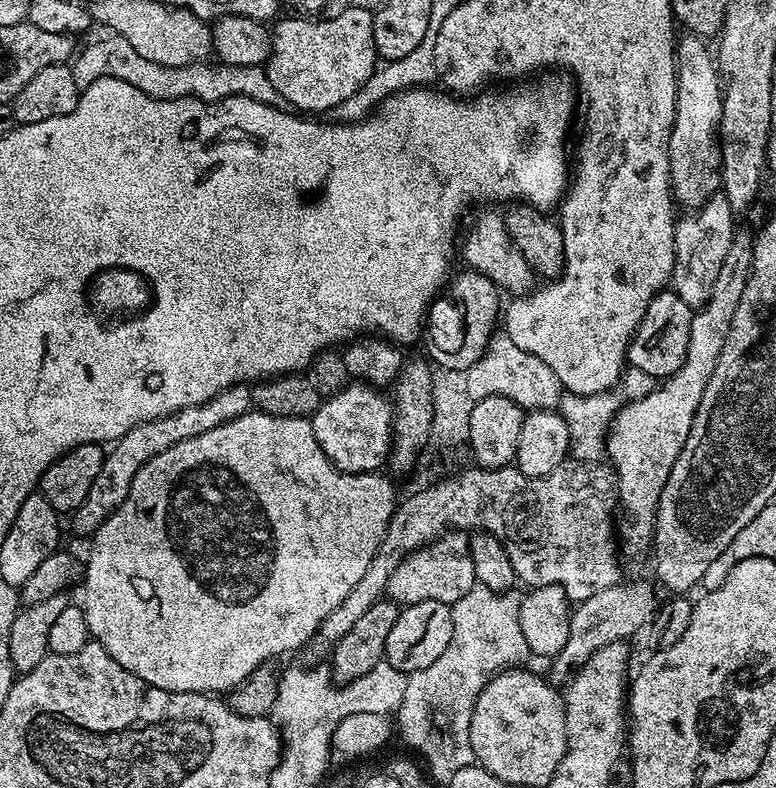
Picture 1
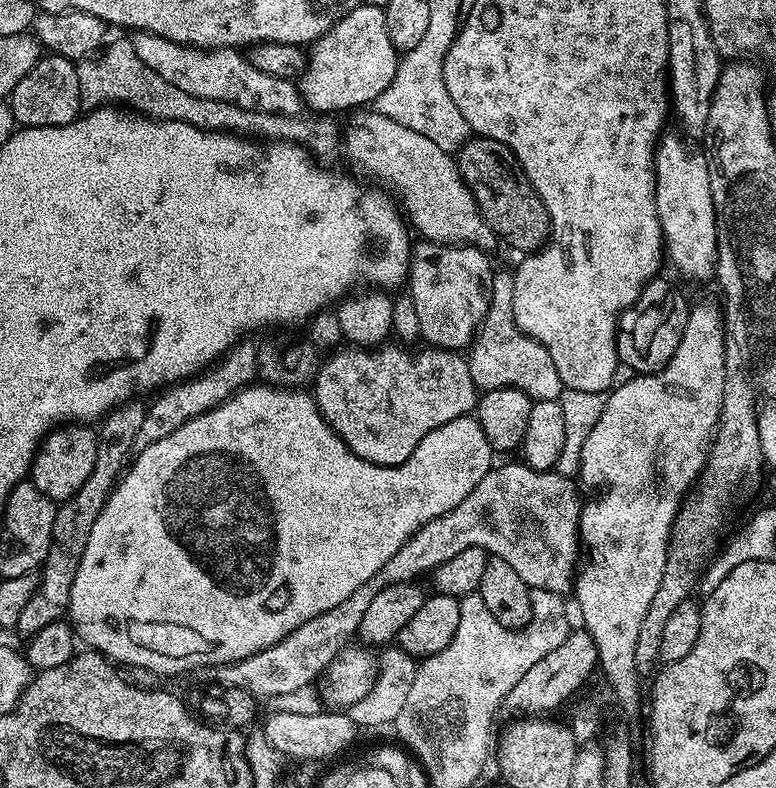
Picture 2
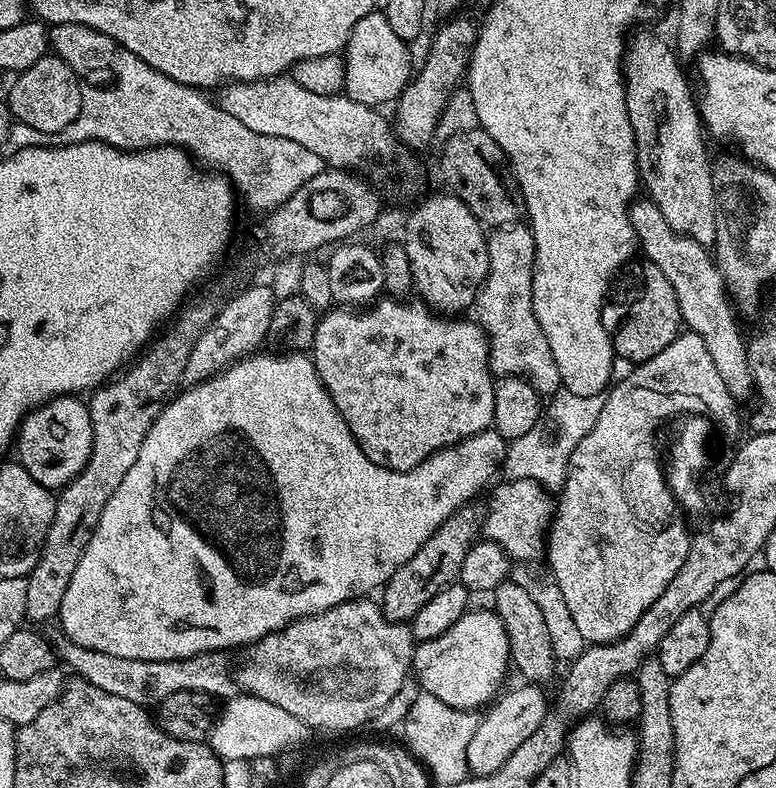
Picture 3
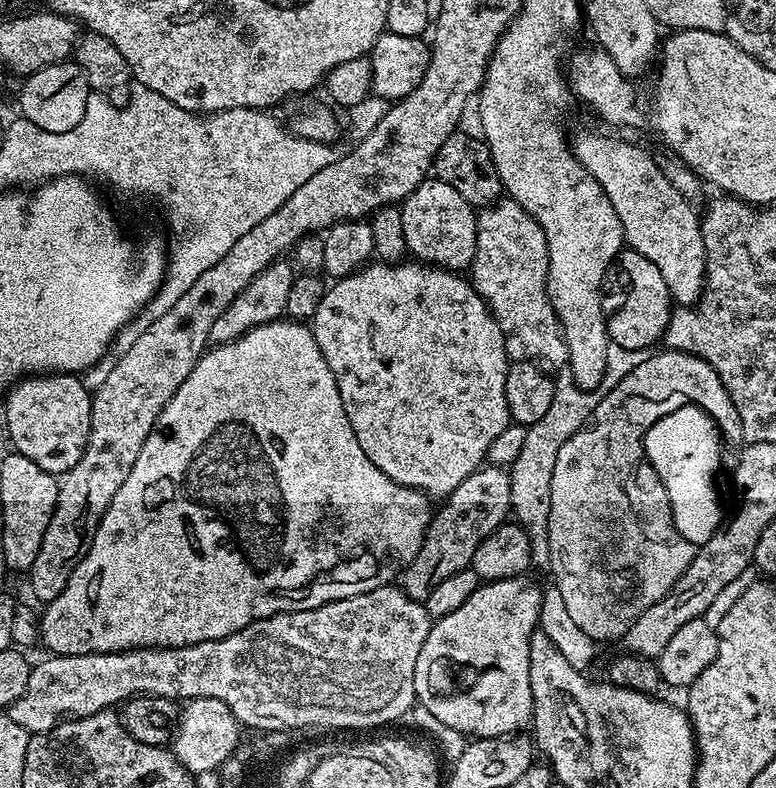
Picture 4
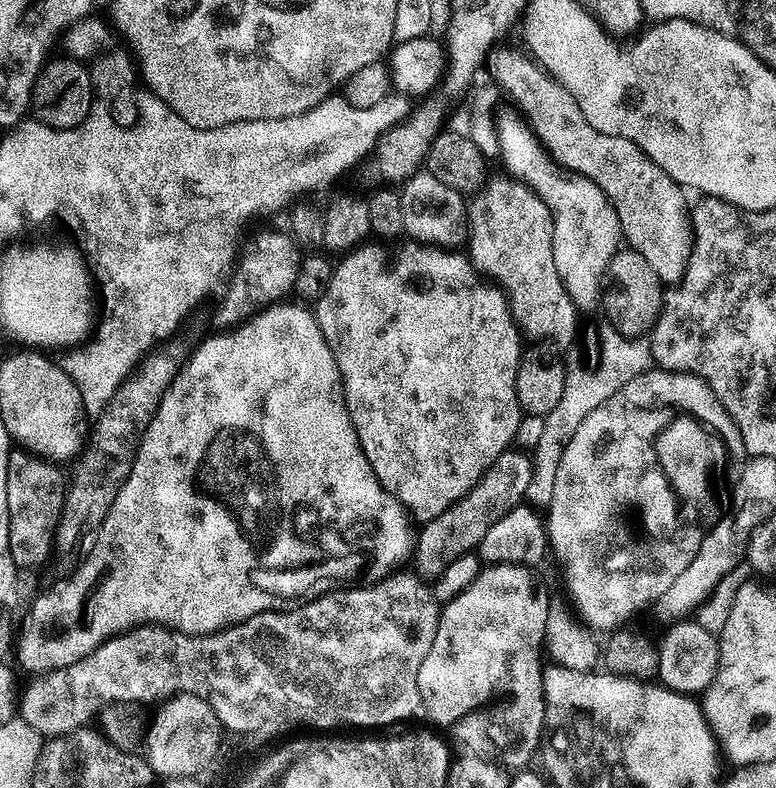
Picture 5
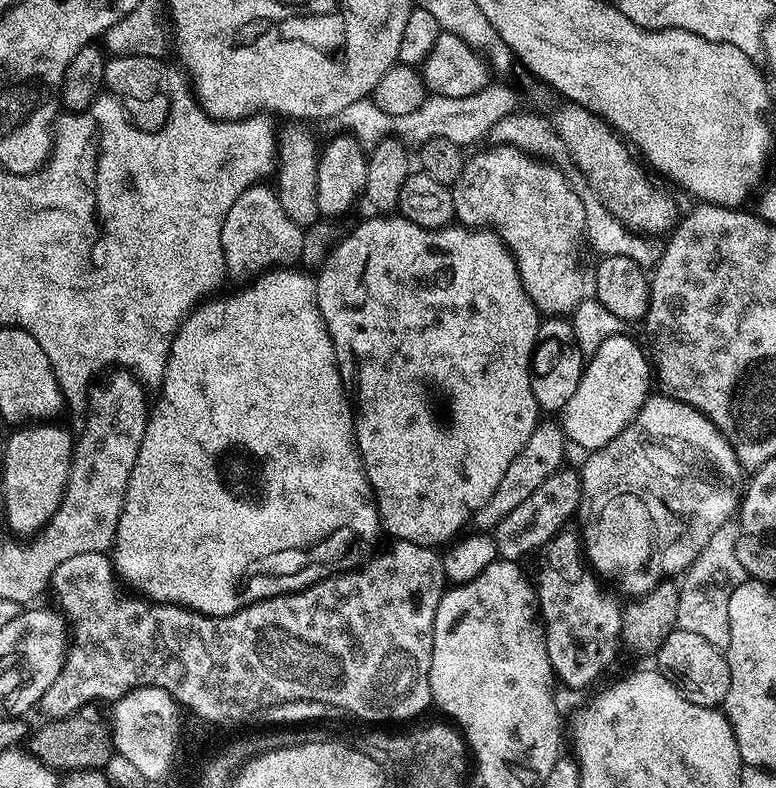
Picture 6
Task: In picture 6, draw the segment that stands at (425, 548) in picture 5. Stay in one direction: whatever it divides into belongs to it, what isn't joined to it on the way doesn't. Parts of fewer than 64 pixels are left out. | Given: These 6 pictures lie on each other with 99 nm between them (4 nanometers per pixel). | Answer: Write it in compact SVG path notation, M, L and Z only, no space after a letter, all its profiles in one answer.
M541 423L530 434L524 449L516 455L514 462L506 466L506 474L502 474L502 482L498 482L498 490L490 494L488 501L477 510L474 517L474 524L477 524L479 531L484 534L491 533L514 510L514 506L519 506L521 502L526 502L542 482L546 482L548 476L553 476L555 472L561 471L564 460L564 444L566 437L559 423Z

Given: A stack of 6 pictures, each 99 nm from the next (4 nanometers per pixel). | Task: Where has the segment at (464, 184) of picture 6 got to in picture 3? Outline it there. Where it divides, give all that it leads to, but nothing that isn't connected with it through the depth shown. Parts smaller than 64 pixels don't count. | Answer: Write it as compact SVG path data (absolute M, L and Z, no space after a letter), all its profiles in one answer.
M517 222L491 229L488 236L488 273L484 279L484 285L480 287L480 292L476 296L474 319L484 329L484 335L488 337L488 365L492 367L493 373L497 377L522 378L530 382L530 386L534 386L534 390L540 393L541 397L551 398L562 385L558 374L558 362L554 362L550 342L546 342L546 334L542 334L542 326L538 324L538 318L534 314L532 279L536 273L535 257L534 238L531 227L527 223Z

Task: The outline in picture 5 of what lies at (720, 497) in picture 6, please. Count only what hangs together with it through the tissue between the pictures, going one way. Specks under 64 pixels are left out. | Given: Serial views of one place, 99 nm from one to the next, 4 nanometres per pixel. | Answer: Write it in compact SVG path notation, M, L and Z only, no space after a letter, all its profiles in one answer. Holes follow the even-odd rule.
M663 370L643 372L622 386L611 400L586 415L558 462L556 477L550 485L551 504L549 512L546 512L546 527L551 555L556 555L557 562L564 567L564 572L568 575L568 588L572 591L572 598L581 614L579 617L589 629L615 630L627 625L632 615L645 611L640 604L640 574L606 576L600 566L592 566L592 560L596 556L594 550L592 556L588 550L590 534L598 530L598 522L602 522L600 518L608 514L608 508L614 508L614 498L622 496L622 502L640 502L640 476L648 476L648 488L652 494L664 494L662 510L670 520L668 526L676 526L680 530L684 524L684 559L690 561L694 554L698 554L701 529L696 529L682 519L679 503L675 506L666 504L670 491L666 490L666 486L671 486L671 483L656 457L654 441L666 427L665 421L660 421L660 412L667 408L677 408L677 413L690 414L693 419L717 433L727 448L727 455L733 461L736 459L744 462L749 459L742 434L738 434L738 426L730 414L726 414L722 402L718 402L704 380L687 373ZM608 500L612 500L612 506L606 504Z

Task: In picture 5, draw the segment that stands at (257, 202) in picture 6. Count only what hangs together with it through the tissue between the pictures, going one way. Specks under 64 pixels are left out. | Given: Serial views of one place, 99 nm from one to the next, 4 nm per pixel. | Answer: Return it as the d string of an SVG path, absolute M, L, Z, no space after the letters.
M287 231L254 233L245 242L244 253L241 256L239 253L227 277L228 289L224 292L224 301L217 306L216 313L212 316L213 322L217 324L215 327L226 330L231 326L238 326L261 308L267 308L287 297L284 295L291 293L296 287L301 259L301 249Z

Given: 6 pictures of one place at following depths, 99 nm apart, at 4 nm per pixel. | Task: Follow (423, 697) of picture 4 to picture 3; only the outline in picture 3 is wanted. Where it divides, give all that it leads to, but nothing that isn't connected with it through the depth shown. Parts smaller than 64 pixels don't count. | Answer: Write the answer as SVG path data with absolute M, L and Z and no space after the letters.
M469 610L454 622L454 626L450 626L450 630L446 630L446 634L438 634L438 638L433 640L421 640L415 645L411 671L415 683L425 693L446 702L447 706L480 710L501 691L500 683L508 666L510 670L508 634L500 617L492 610Z

